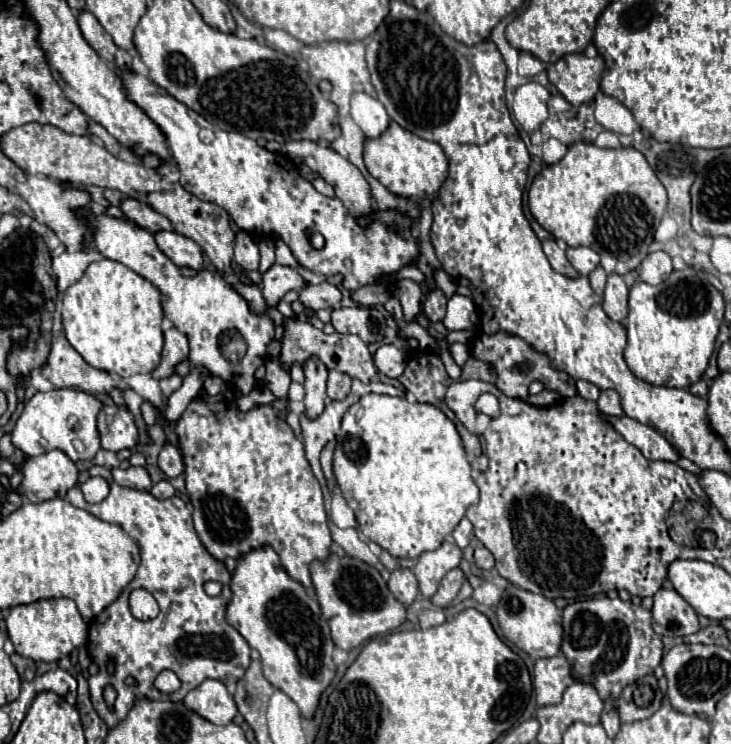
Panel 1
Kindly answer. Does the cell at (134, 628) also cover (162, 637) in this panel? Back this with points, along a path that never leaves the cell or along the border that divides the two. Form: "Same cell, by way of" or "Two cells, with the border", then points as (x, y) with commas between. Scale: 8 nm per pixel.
Same cell, by way of (133, 644)

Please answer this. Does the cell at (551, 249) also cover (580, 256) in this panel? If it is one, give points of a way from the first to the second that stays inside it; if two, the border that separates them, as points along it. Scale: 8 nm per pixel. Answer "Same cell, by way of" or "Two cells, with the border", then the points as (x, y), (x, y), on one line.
Two cells, with the border (564, 247), (568, 261), (570, 261), (572, 267), (574, 267), (574, 269), (576, 269), (576, 271), (578, 271), (580, 275)

